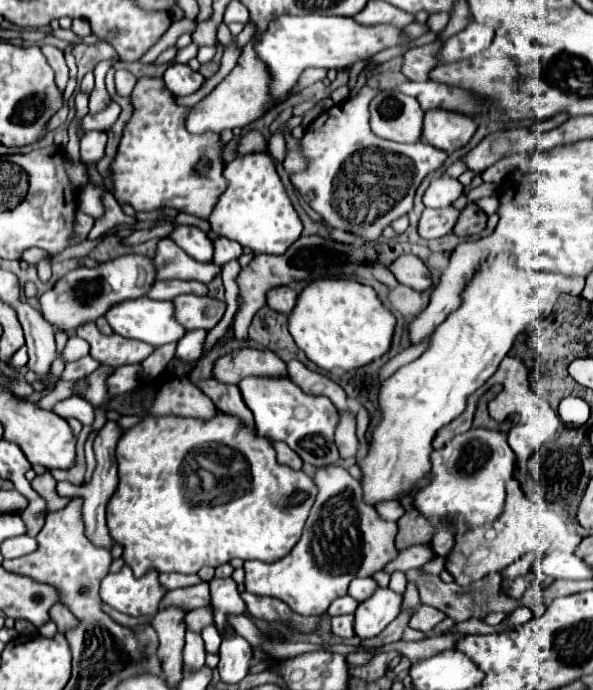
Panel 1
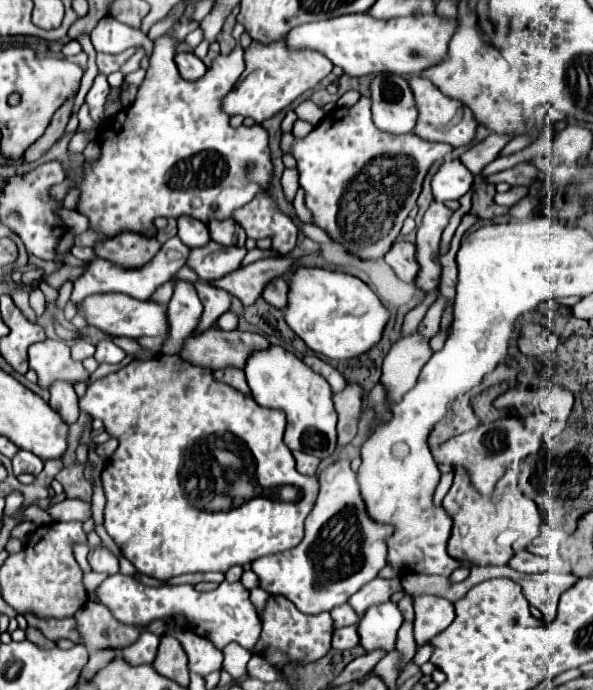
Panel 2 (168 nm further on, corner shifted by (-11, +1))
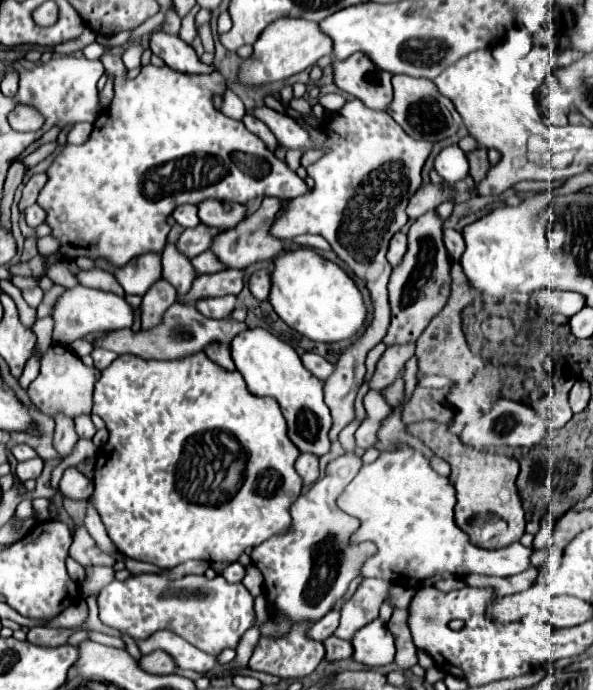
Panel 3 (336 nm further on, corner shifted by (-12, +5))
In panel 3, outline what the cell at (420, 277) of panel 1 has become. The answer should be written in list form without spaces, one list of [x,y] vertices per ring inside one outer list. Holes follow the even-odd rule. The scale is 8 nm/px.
[[[398,231],[394,237],[392,237],[392,241],[390,241],[390,249],[388,249],[388,255],[386,255],[386,259],[388,259],[388,263],[390,265],[398,265],[400,263],[400,259],[404,257],[404,253],[406,253],[406,247],[408,243],[406,243],[406,235],[402,233],[402,231]]]

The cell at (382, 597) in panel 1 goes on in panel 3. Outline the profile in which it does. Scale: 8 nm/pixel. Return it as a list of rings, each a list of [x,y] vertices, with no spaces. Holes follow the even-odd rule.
[[[380,619],[368,623],[356,633],[356,637],[352,639],[352,649],[352,659],[368,667],[390,665],[396,653],[394,637],[388,631],[386,623],[382,623]]]

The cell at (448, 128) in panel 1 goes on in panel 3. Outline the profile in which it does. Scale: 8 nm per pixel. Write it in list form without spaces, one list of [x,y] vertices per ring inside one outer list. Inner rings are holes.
[[[394,75],[392,77],[392,87],[394,87],[394,97],[392,103],[388,105],[388,115],[414,139],[424,139],[424,141],[442,141],[450,135],[454,135],[460,129],[460,115],[456,113],[452,101],[448,101],[436,85],[428,79],[416,79],[416,77],[406,77],[406,75]]]

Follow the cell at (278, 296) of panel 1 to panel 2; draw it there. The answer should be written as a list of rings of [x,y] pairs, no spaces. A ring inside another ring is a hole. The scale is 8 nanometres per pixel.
[[[277,279],[277,281],[271,281],[271,285],[267,285],[263,297],[269,305],[277,307],[277,309],[285,309],[287,307],[287,293],[289,293],[289,285],[285,279]]]

